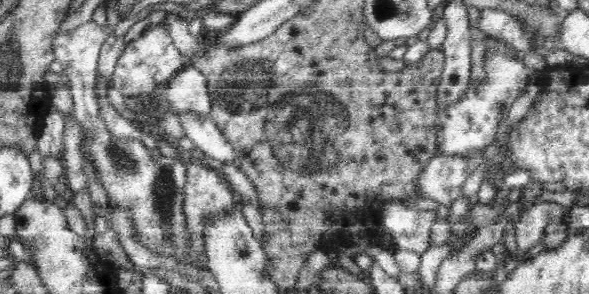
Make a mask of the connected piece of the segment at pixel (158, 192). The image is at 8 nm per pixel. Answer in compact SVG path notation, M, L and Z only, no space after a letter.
M91 20L87 24L84 24L76 30L62 34L57 33L53 37L52 42L52 54L55 56L55 60L62 64L64 72L66 72L69 82L71 83L71 94L73 95L73 116L77 120L77 123L81 126L81 132L83 133L83 140L81 142L81 151L84 153L84 157L92 163L94 167L95 176L101 181L103 187L107 190L109 198L116 200L117 207L128 209L128 216L132 220L132 224L136 222L136 225L140 227L140 233L142 233L142 241L144 241L148 250L160 251L164 258L170 258L171 255L176 254L176 262L178 264L184 264L186 261L178 261L178 257L183 254L181 252L185 249L185 242L183 242L183 184L186 182L186 170L181 162L175 161L174 158L167 158L160 155L158 160L155 160L151 156L151 149L146 147L140 139L116 139L112 137L110 129L106 127L104 119L100 117L100 106L97 100L96 84L97 77L99 76L98 60L99 55L106 42L106 37L111 32L109 29L98 26Z

